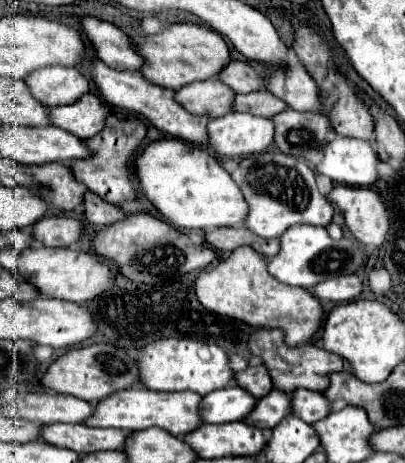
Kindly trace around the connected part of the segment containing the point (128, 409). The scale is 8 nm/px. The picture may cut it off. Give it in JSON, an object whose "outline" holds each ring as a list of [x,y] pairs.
{"outline":[[[131,387],[127,391],[113,393],[105,401],[95,405],[95,415],[85,423],[89,427],[113,427],[113,429],[127,429],[127,431],[141,431],[147,427],[161,427],[177,437],[183,437],[197,427],[203,425],[199,405],[201,399],[197,393],[181,391],[181,393],[163,393],[145,387]]]}

